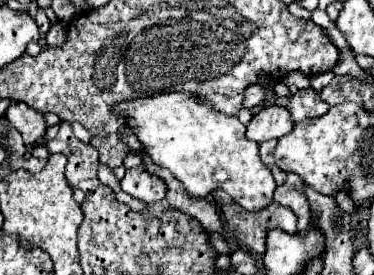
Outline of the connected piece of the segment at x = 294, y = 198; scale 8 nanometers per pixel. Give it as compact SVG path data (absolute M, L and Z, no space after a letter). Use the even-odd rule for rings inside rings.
M294 172L286 174L286 184L278 186L274 192L274 200L282 206L290 206L298 218L298 234L304 236L310 230L310 214L306 212L306 196L302 196L300 188L304 186L302 178Z

